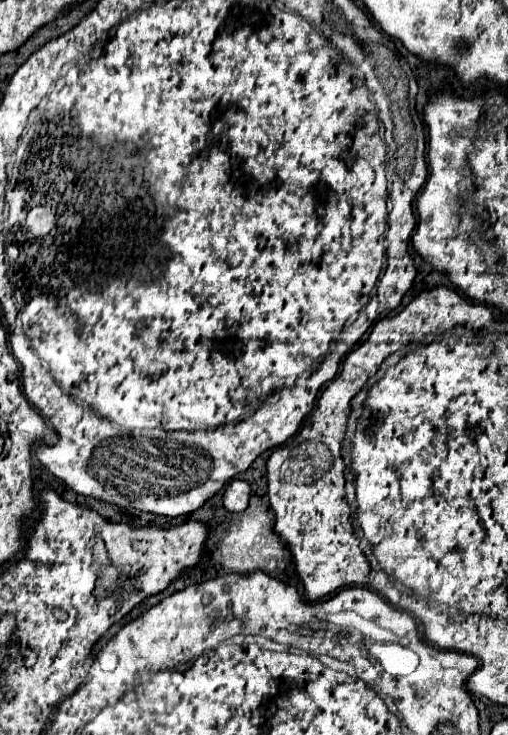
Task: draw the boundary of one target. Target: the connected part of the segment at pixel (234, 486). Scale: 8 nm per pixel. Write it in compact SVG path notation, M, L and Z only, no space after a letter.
M241 479L229 481L223 493L223 503L229 511L245 511L249 503L249 485Z

